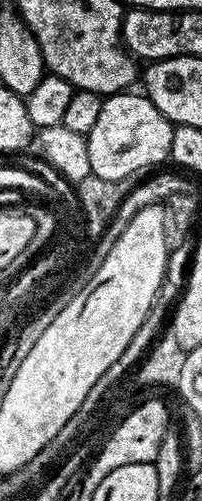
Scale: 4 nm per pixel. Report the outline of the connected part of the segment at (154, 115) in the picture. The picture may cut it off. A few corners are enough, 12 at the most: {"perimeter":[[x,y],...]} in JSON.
{"perimeter":[[142,92],[104,100],[89,167],[125,179],[170,158],[172,122]]}

